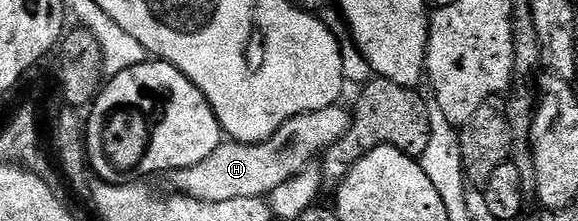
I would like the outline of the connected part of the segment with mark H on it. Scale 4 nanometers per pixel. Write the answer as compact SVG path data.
M343 105L292 114L279 128L268 134L264 143L220 143L205 161L186 167L170 176L171 183L180 195L201 199L206 203L237 201L238 199L263 199L270 197L277 185L285 185L305 168L312 166L324 151L333 146L347 132L351 124L351 111Z

